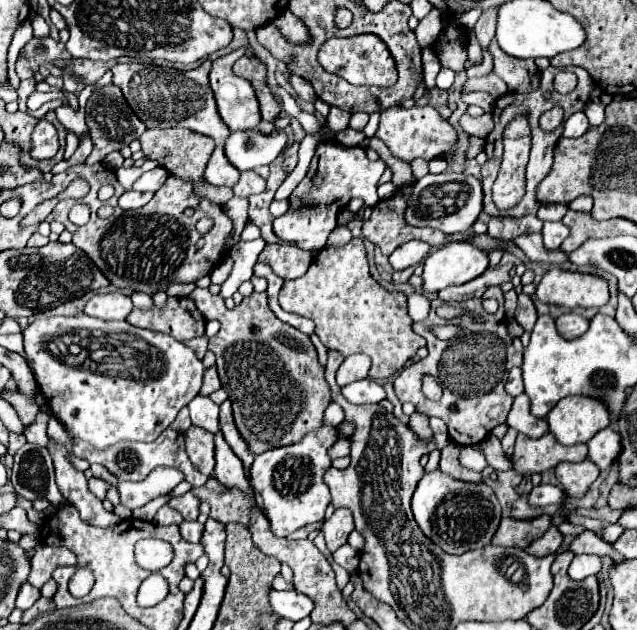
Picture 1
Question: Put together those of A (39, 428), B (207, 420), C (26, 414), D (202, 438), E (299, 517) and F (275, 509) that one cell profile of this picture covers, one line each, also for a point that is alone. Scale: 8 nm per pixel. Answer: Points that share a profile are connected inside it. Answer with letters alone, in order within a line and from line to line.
A
B
C
D
E F

